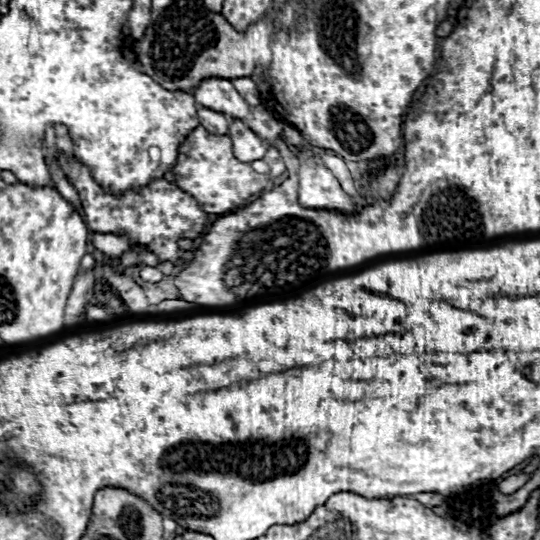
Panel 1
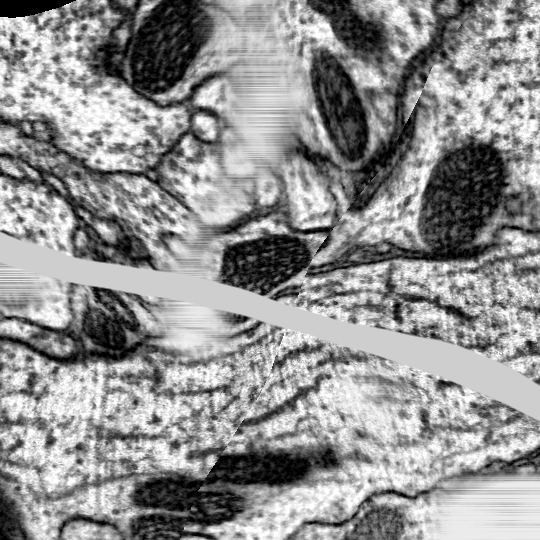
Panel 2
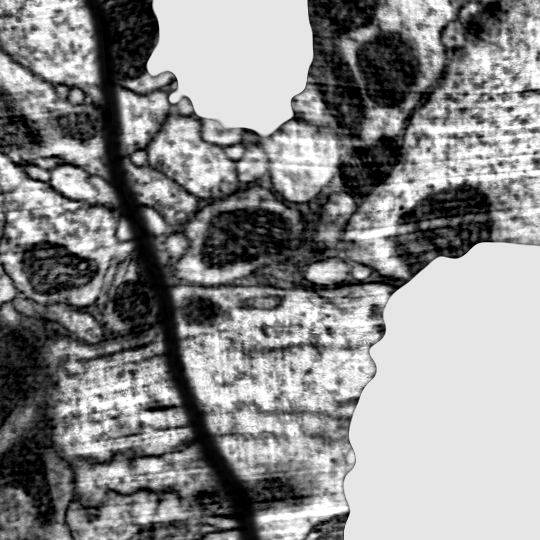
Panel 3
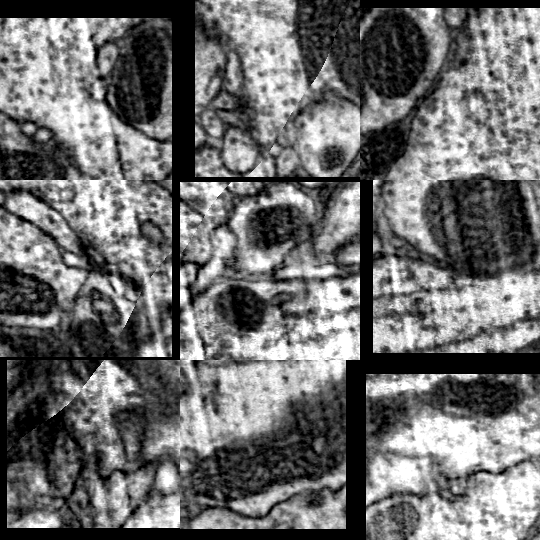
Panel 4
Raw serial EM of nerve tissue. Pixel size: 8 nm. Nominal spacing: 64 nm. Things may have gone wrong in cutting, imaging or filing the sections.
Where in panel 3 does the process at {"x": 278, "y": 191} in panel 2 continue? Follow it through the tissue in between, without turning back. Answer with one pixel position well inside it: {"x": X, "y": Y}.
{"x": 253, "y": 167}

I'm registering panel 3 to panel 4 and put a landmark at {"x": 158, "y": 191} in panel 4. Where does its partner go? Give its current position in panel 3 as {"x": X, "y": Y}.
{"x": 153, "y": 174}

